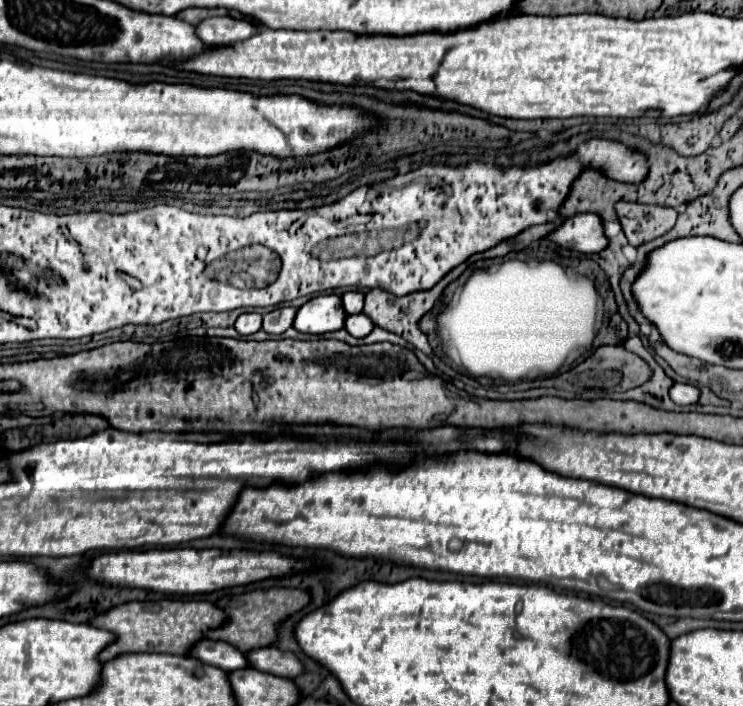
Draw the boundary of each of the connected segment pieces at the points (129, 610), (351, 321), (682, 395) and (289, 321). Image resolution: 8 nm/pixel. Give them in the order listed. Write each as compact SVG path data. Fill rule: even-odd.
M159 600L159 602L129 602L111 608L103 616L93 620L93 626L105 626L105 630L117 634L117 642L109 644L101 652L101 662L113 660L113 656L155 652L155 654L183 654L189 656L191 648L205 638L207 630L219 628L227 622L227 614L211 602L183 602L183 600Z
M355 314L355 316L347 316L345 320L345 330L355 336L355 338L365 338L371 334L371 330L375 328L375 324L365 316L365 314Z
M673 384L669 396L675 404L695 404L699 400L699 388L693 384Z
M291 306L277 308L277 310L263 316L263 330L267 334L283 334L287 328L293 326L295 314L297 314L297 310Z

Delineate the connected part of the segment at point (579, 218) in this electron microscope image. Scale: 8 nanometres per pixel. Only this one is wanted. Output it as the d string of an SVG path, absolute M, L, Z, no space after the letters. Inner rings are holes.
M577 214L573 218L567 218L563 226L549 236L549 240L557 242L563 248L585 254L601 252L609 246L609 240L603 232L603 220L597 214Z

